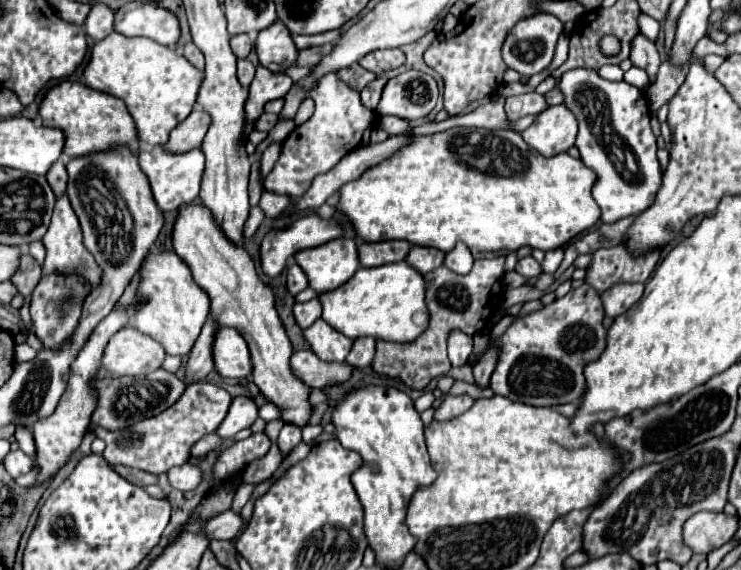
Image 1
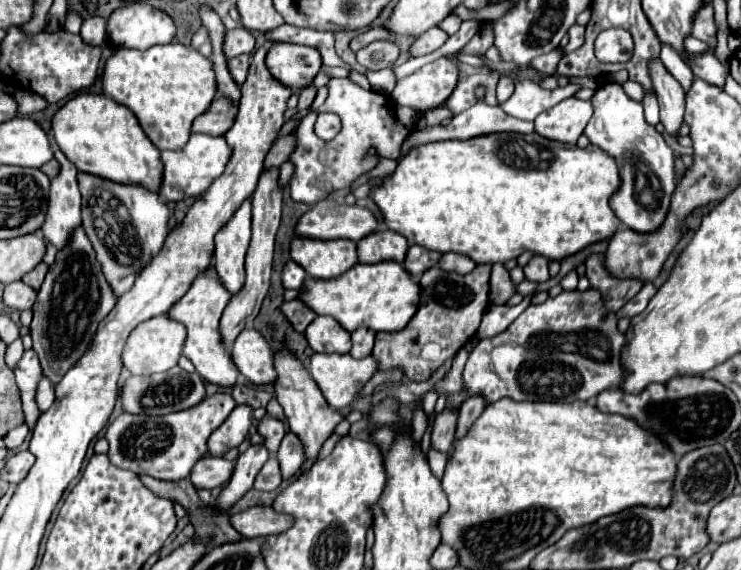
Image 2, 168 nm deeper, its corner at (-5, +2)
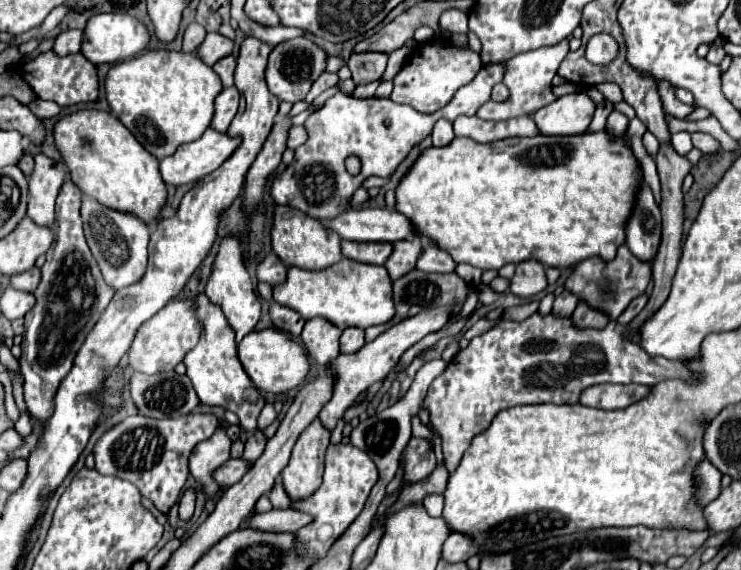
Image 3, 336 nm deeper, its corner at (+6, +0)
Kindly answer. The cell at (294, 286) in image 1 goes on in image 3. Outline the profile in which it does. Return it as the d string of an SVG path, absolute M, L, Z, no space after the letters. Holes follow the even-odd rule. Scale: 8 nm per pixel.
M268 253L268 255L260 261L260 265L258 265L258 269L256 269L256 275L258 275L260 281L266 281L266 283L270 283L270 285L284 283L284 279L286 279L286 265L278 259L278 255Z

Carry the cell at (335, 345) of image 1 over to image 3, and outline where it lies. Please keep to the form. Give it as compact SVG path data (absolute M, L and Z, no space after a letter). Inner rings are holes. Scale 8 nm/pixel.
M314 317L308 319L302 331L302 343L308 351L308 355L318 363L318 365L328 365L340 351L338 351L338 339L342 331L330 323L328 319Z

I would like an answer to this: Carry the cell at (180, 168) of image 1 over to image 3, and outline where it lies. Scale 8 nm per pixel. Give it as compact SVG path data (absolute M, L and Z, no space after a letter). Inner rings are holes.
M212 127L192 143L178 147L178 151L160 161L160 173L166 185L184 185L198 181L216 171L238 147L240 137L230 137Z

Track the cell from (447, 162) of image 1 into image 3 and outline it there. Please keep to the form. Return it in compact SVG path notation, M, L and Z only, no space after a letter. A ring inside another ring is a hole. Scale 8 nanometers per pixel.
M604 129L596 133L580 133L580 135L568 135L568 137L548 137L548 135L536 135L536 137L514 137L514 139L502 139L496 143L478 143L468 137L456 137L446 147L430 147L426 149L410 173L400 181L396 189L396 209L404 213L416 227L420 235L426 239L434 239L442 249L446 249L456 263L470 263L482 271L486 269L500 269L506 263L522 263L526 259L536 257L540 263L548 267L572 267L588 257L600 257L606 261L612 261L616 257L616 251L626 241L626 223L630 219L632 207L636 203L636 191L642 185L642 165L634 157L632 149L622 139L614 139Z

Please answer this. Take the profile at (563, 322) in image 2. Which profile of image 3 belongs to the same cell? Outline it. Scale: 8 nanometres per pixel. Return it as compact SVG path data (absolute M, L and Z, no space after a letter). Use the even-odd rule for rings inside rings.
M534 313L526 321L500 321L492 329L488 329L484 335L478 335L470 341L466 349L460 349L456 357L448 363L446 371L438 375L424 401L422 409L428 409L430 425L442 439L442 453L444 453L444 465L450 471L454 471L462 459L462 453L470 445L470 441L486 431L490 427L490 421L496 417L498 411L514 407L514 405L530 405L530 403L578 403L580 393L586 387L600 385L600 383L640 383L640 385L656 385L666 379L682 377L686 379L690 375L688 369L684 369L682 363L670 361L670 359L648 359L644 355L644 349L636 343L628 343L616 323L608 323L602 331L592 329L576 329L572 325L572 319L556 319L550 315Z

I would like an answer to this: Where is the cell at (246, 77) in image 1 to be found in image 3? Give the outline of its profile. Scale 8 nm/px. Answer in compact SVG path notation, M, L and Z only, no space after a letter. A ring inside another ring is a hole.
M226 55L212 69L218 73L218 77L220 77L224 87L232 87L234 85L234 69L236 69L236 57L234 55Z

